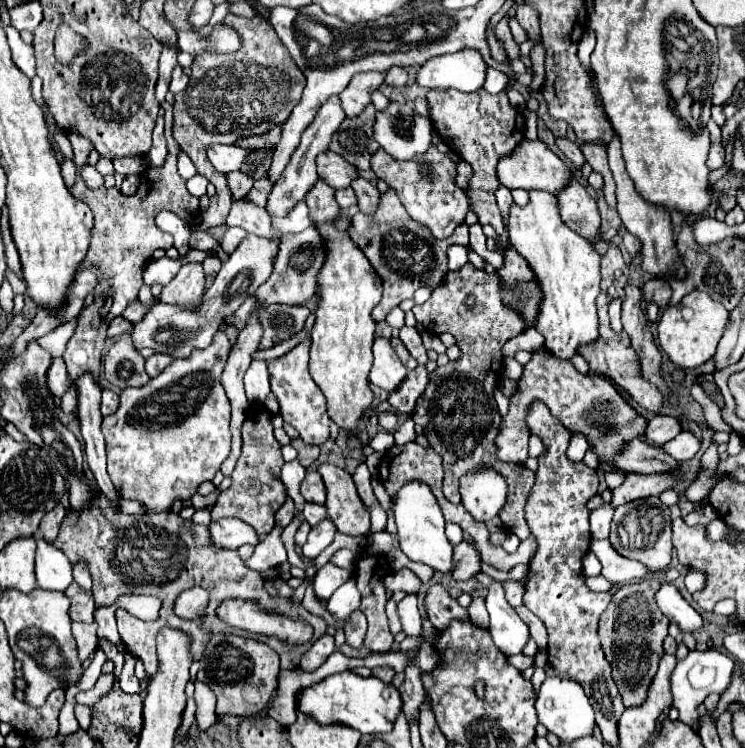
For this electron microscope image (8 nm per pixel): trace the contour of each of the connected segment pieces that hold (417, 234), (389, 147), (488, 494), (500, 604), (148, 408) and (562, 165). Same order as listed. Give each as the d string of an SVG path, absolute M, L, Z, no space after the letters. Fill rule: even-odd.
M393 189L381 195L381 203L373 217L357 213L351 219L351 223L355 223L355 227L351 227L353 241L363 249L363 253L367 255L373 269L383 281L383 297L379 305L373 309L375 321L383 321L389 315L389 311L397 307L401 301L413 299L413 293L419 287L429 287L429 289L439 287L449 271L447 269L447 247L455 243L469 245L469 227L465 223L459 225L449 239L439 241L425 227L421 227L409 217L409 213L401 205Z
M391 101L385 111L375 113L375 125L373 125L373 137L395 159L413 159L415 155L421 155L431 145L431 119L421 117L411 105Z
M483 467L481 471L461 479L461 497L461 503L471 517L485 523L505 505L507 483L499 473L493 473L491 467Z
M493 583L487 595L487 611L491 615L489 633L493 643L505 653L506 656L519 654L523 651L527 641L531 639L529 627L521 621L517 611L507 603L503 587Z
M223 331L203 351L193 351L189 359L175 359L161 375L147 385L121 391L121 407L103 419L103 435L107 443L107 469L117 493L125 499L137 499L147 505L147 513L171 509L175 499L191 499L203 481L211 481L231 451L229 431L229 399L221 385L221 373L227 363L231 343Z
M539 139L535 141L523 141L515 151L513 155L501 159L499 167L499 181L509 187L509 189L539 189L539 191L549 191L549 193L559 193L563 191L571 179L573 179L573 171L569 169L569 165L559 157L555 155L547 145L543 145Z

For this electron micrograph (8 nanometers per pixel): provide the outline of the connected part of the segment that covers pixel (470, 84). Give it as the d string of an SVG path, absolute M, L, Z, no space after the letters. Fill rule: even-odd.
M477 49L445 53L429 59L419 73L417 83L425 89L457 89L473 93L483 87L487 63Z

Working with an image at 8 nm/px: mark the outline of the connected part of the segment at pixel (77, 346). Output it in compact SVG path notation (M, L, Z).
M167 101L161 103L163 107L163 119L165 119L165 139L167 139L167 161L161 169L147 169L147 173L141 175L141 183L139 183L139 189L135 195L127 197L123 195L121 191L117 191L115 187L113 189L97 189L97 191L91 191L85 187L83 179L77 177L77 183L71 187L71 193L75 199L81 199L83 203L87 203L95 215L95 227L93 227L93 247L89 247L89 255L85 259L85 267L81 269L89 269L91 265L99 267L101 269L101 277L97 281L97 287L95 287L95 303L87 309L83 309L83 313L79 315L79 323L77 323L77 329L73 333L73 337L69 339L69 345L67 345L67 351L63 353L63 361L67 365L67 375L69 375L69 387L75 387L77 379L83 375L83 373L91 373L95 383L101 387L101 353L103 353L103 343L105 343L105 337L107 337L107 327L111 323L113 317L121 315L125 311L125 307L137 299L137 293L143 285L143 269L147 265L147 261L153 257L153 251L155 249L169 249L173 245L173 237L169 237L167 233L159 231L157 225L155 225L155 215L165 209L165 211L173 211L177 213L181 219L185 219L187 223L193 223L193 219L197 217L199 213L199 199L193 197L187 187L185 187L185 179L177 173L177 153L179 153L179 147L177 147L177 141L173 139L173 109Z

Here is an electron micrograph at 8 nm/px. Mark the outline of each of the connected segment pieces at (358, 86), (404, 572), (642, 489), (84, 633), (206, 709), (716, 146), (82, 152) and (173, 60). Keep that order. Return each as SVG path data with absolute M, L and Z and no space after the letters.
M367 71L367 73L353 75L345 91L339 95L345 113L359 115L365 109L365 105L371 103L369 95L383 83L383 79L385 79L385 73L379 73L379 71Z
M401 569L401 571L389 571L385 575L385 589L387 593L403 589L407 593L415 593L421 587L421 581L409 571L409 569Z
M631 473L625 477L623 485L611 491L611 505L619 507L635 499L645 499L653 495L661 495L675 483L671 473L653 473L653 475L637 475Z
M73 623L73 637L77 641L81 661L85 661L91 653L95 653L95 631L97 631L97 623L91 625Z
M195 681L195 701L197 701L197 730L205 732L213 723L215 723L215 693L213 689L203 683L203 681Z
M713 119L707 123L707 127L709 127L709 133L711 133L711 153L709 153L707 165L709 165L711 169L719 169L719 167L723 165L723 159L725 159L721 127L719 127L719 125L715 125L715 121L713 121Z
M69 133L69 141L71 141L73 153L75 153L75 165L77 167L85 165L87 163L87 155L93 149L93 143L87 137L79 135L79 133Z
M163 45L163 53L161 53L161 59L159 59L159 81L157 81L157 89L155 89L159 103L165 99L165 93L169 91L171 71L173 71L175 65L177 65L177 49Z

